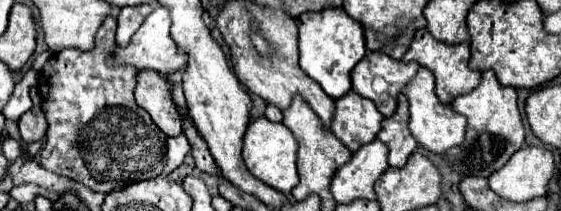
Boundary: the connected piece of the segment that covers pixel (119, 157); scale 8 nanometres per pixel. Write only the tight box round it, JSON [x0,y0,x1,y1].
[39,16,167,192]

